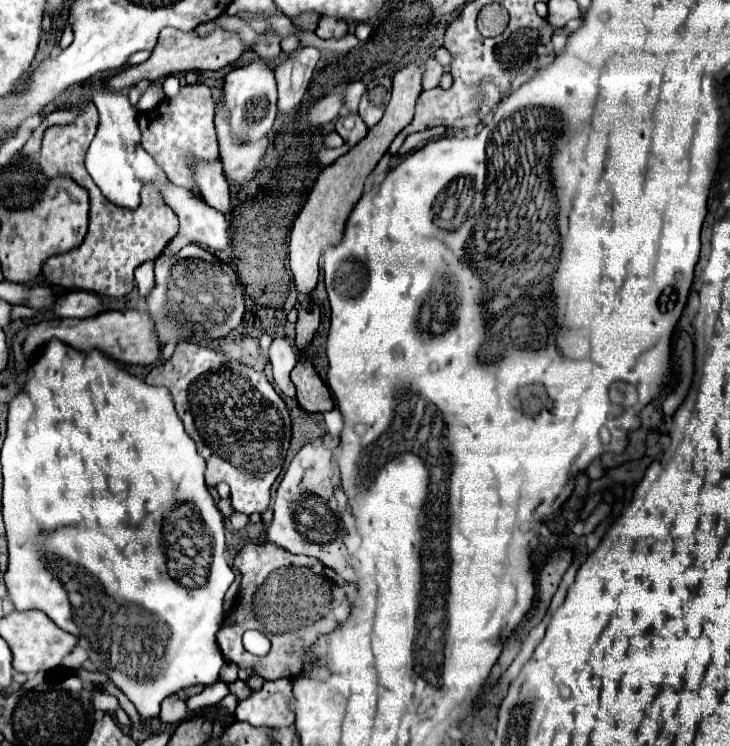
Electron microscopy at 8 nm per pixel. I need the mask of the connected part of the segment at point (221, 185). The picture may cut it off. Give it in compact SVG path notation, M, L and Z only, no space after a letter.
M197 163L195 165L195 177L197 185L201 189L201 197L207 205L221 213L231 211L231 199L229 199L229 183L223 177L221 163Z

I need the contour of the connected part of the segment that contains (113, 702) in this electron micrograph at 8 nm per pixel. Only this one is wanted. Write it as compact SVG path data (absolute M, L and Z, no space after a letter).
M101 689L92 691L91 703L93 703L95 710L109 713L114 713L115 709L119 707L119 701L115 697L111 697L109 693L105 693L105 691L103 693Z

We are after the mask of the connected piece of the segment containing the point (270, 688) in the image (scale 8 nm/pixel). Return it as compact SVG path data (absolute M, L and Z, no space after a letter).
M289 679L265 681L259 693L253 693L249 699L239 701L235 711L237 721L245 721L253 727L291 727L295 721L291 699L293 691Z

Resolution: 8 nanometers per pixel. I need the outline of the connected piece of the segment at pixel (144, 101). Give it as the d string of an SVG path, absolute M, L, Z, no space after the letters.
M151 83L147 87L147 91L141 95L139 103L137 103L137 111L149 111L149 109L155 109L161 101L163 101L165 93L163 93L163 87L161 83Z

